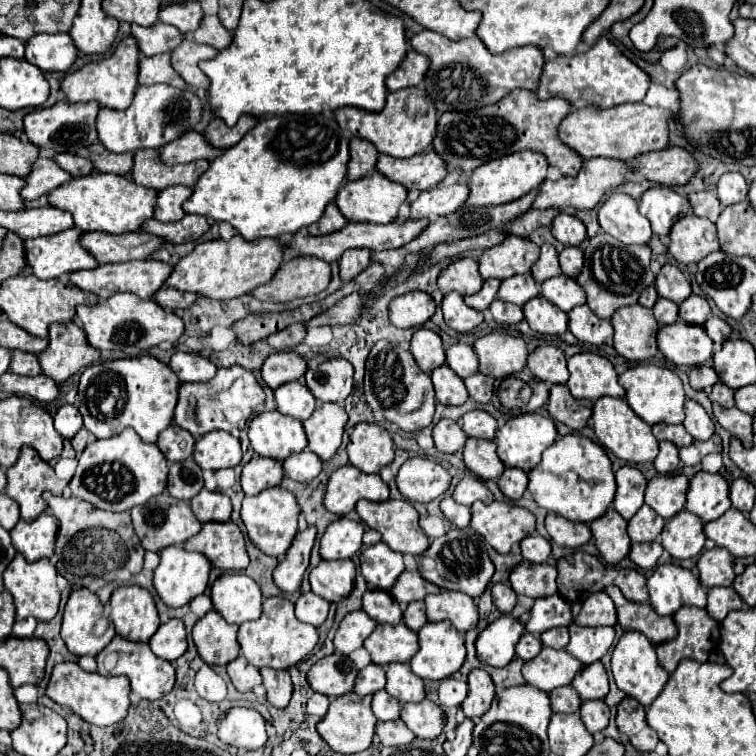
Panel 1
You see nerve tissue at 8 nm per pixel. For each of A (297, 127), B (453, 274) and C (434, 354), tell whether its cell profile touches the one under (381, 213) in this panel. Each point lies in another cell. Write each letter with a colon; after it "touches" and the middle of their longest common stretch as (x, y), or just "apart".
A: touches (340, 188)
B: apart
C: apart

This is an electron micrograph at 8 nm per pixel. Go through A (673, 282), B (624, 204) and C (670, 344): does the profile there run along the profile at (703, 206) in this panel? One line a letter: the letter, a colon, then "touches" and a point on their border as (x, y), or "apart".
A: apart
B: apart
C: apart

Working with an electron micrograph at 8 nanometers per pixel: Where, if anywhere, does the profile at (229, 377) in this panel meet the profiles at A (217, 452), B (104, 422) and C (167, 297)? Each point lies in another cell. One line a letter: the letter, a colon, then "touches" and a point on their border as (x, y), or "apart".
A: touches (213, 430)
B: touches (176, 402)
C: apart

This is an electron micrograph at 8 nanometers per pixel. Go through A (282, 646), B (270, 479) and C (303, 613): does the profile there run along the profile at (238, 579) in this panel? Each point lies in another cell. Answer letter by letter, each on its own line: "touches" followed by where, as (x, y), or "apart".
A: touches (256, 618)
B: apart
C: apart

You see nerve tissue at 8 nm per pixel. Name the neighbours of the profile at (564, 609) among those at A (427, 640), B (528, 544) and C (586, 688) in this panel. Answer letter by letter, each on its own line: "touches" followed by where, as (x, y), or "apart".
A: apart
B: apart
C: apart

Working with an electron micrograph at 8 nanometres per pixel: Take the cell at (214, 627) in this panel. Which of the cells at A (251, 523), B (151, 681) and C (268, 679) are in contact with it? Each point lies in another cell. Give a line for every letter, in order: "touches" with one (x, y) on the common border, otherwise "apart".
A: apart
B: apart
C: apart

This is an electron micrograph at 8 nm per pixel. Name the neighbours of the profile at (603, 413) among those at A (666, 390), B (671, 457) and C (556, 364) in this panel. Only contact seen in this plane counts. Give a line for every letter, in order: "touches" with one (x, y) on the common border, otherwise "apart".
A: touches (635, 413)
B: touches (657, 453)
C: apart

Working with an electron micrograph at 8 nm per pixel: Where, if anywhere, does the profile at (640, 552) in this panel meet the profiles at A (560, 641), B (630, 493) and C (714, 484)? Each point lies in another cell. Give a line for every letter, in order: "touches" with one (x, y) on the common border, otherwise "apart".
A: apart
B: apart
C: apart

